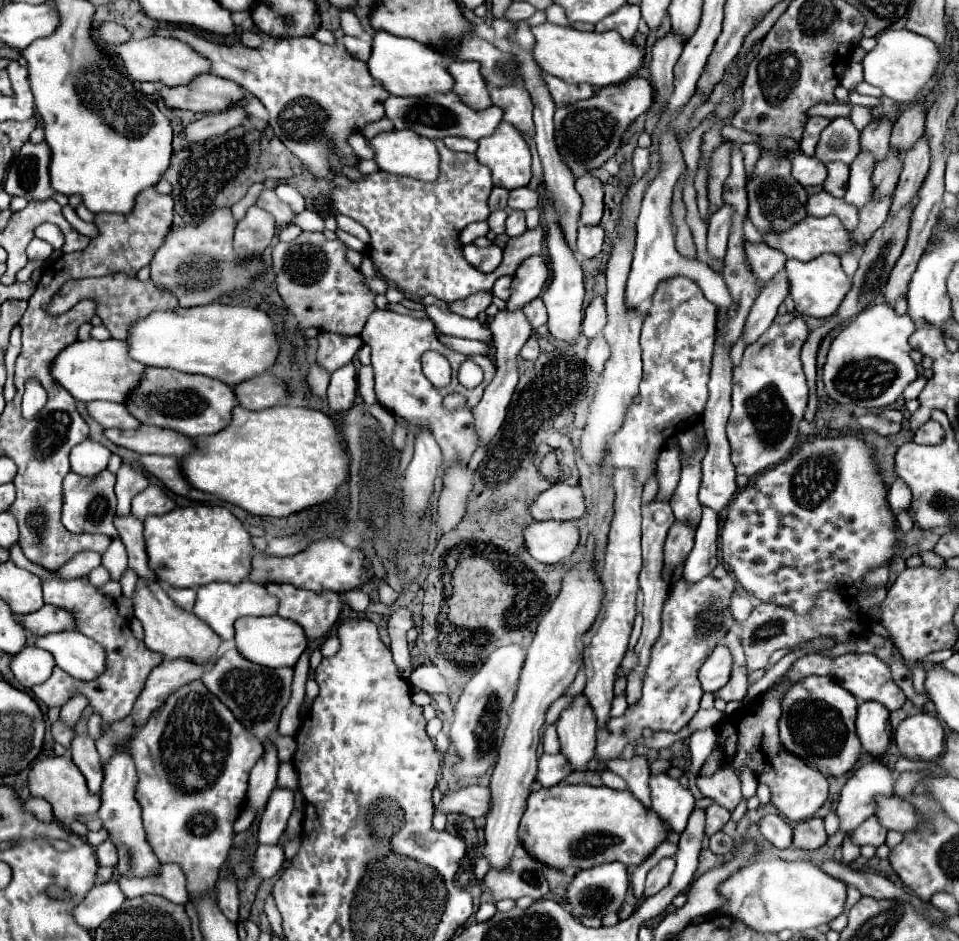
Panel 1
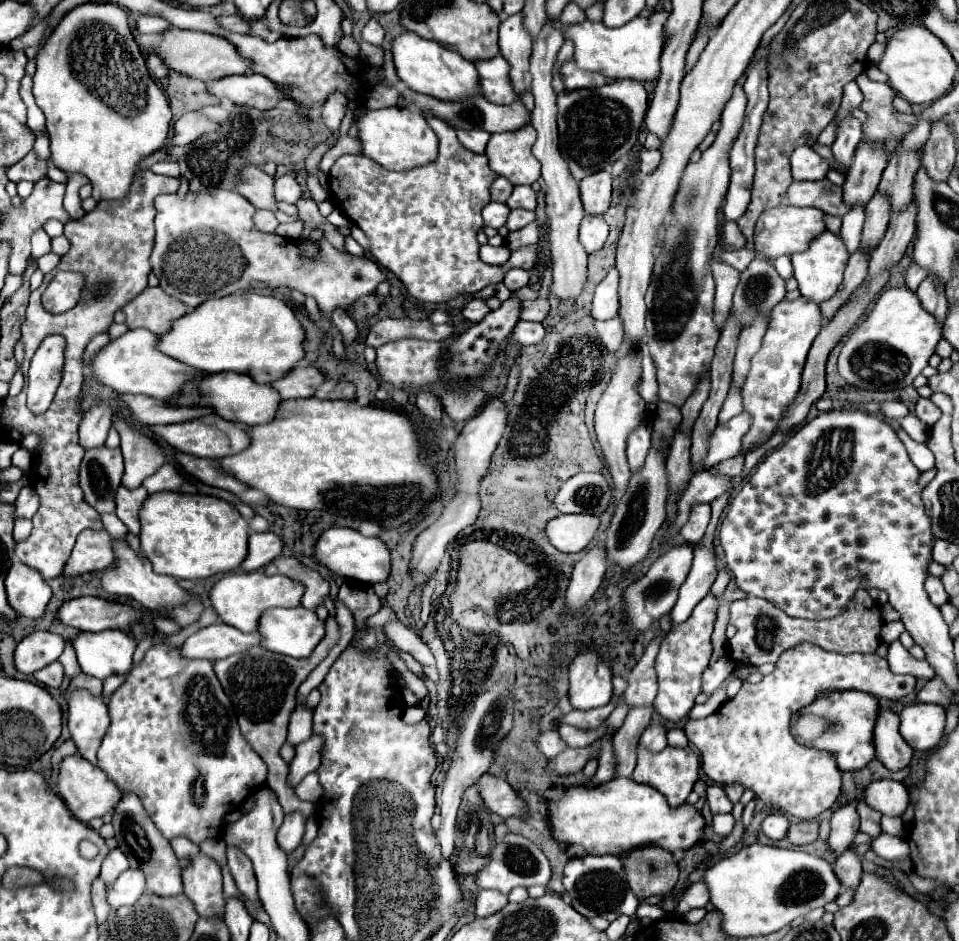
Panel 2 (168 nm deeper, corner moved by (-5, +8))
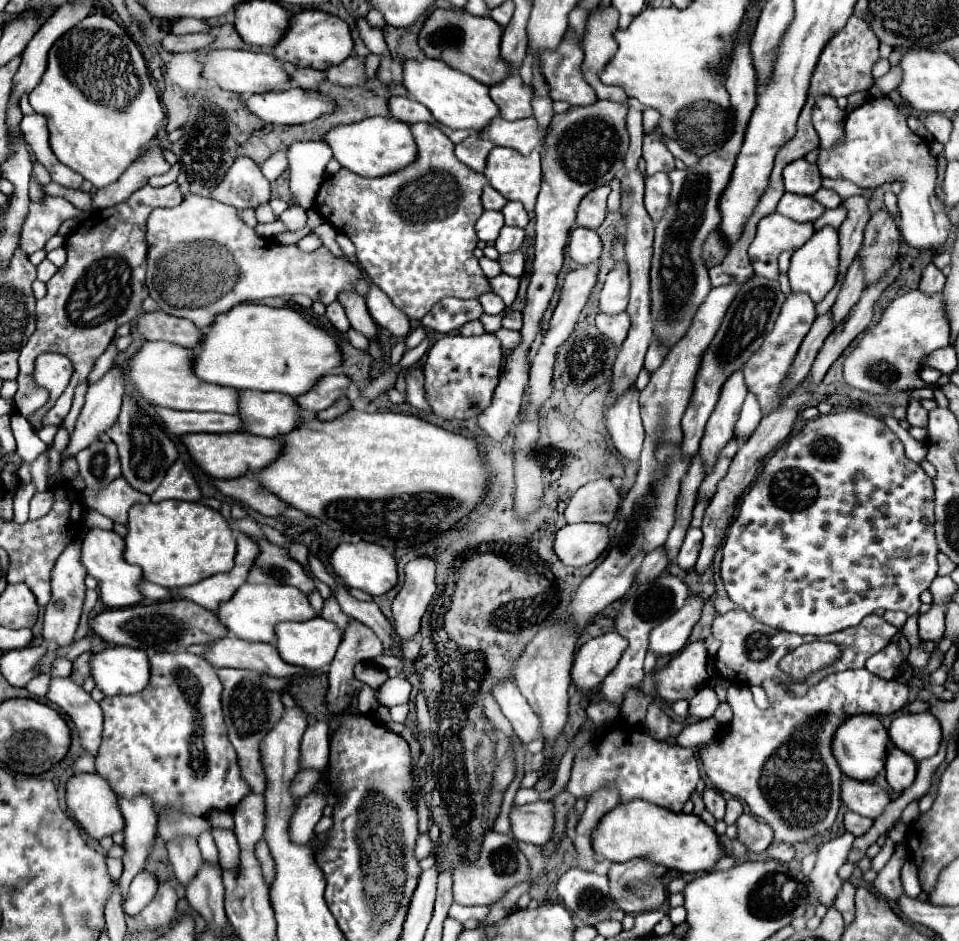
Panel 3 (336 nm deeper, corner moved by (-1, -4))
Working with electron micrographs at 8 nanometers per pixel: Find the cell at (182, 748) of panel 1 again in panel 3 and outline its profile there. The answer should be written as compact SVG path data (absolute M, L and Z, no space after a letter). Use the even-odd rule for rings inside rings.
M154 652L150 654L150 670L152 678L140 694L106 696L100 702L104 723L96 774L104 776L110 788L122 798L134 798L136 794L152 798L158 818L166 810L178 810L190 816L208 816L210 810L232 810L252 790L240 774L236 750L232 750L228 740L220 706L222 684L216 668L196 654Z

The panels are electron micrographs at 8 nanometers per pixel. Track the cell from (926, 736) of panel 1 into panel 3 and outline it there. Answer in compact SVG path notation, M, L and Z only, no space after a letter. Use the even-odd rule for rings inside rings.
M932 712L898 716L892 720L888 734L892 744L910 754L916 762L934 756L942 740L940 722Z

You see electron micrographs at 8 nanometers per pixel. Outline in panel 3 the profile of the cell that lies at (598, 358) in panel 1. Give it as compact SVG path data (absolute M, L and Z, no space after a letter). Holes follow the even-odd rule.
M626 312L616 314L616 316L606 316L606 314L598 314L596 316L596 326L598 330L614 344L620 346L628 334L630 328L630 318Z

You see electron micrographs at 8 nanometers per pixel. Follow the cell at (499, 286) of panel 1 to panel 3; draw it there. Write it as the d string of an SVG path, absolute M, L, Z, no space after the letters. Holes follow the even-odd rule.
M500 274L496 278L490 280L492 290L506 302L506 306L510 306L516 300L518 294L518 278L508 276L508 274Z

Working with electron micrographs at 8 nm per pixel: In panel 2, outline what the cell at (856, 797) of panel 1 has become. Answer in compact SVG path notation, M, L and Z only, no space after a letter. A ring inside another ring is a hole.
M846 804L842 808L838 808L830 820L830 838L828 838L828 846L830 850L840 856L844 850L848 850L852 846L854 836L858 834L858 814L856 814L856 804Z

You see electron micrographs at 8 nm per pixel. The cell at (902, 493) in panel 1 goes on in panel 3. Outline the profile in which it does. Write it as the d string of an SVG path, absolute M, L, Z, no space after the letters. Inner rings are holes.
M886 416L884 422L886 422L886 426L888 426L888 428L890 428L890 430L904 442L904 446L906 446L906 456L908 456L912 462L922 464L922 462L926 460L926 444L916 442L916 440L908 434L908 430L904 430L904 428L898 424L896 418Z

